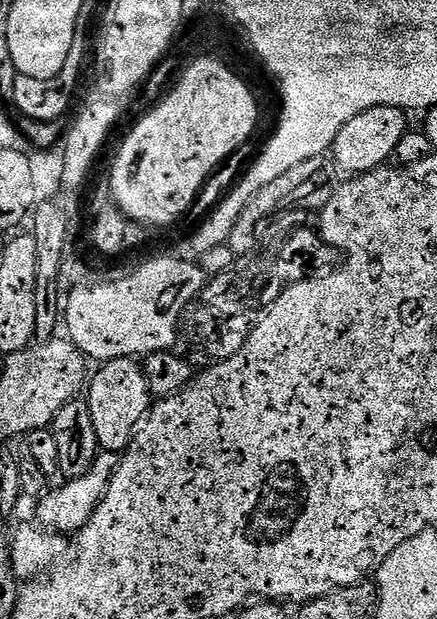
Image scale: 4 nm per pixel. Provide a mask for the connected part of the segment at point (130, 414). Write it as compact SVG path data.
M135 359L106 360L97 368L100 369L97 370L96 377L94 372L86 388L90 422L94 422L97 445L105 452L120 454L131 440L142 417L148 414L154 403L154 395L148 388L141 365Z

